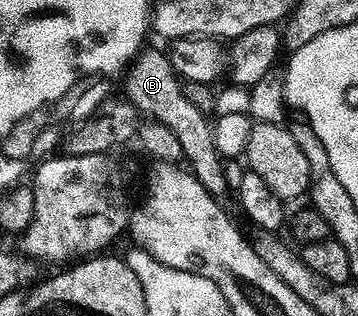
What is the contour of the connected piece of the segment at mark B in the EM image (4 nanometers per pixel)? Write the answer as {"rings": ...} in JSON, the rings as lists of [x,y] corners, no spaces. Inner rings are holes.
{"rings":[[[148,48],[142,49],[128,67],[124,95],[140,113],[171,128],[181,144],[184,159],[190,162],[188,165],[192,175],[198,178],[208,193],[221,196],[221,193],[228,191],[228,186],[223,172],[224,161],[213,141],[212,125],[206,113],[193,106],[183,95],[182,81],[173,70],[170,55],[166,51]]]}

